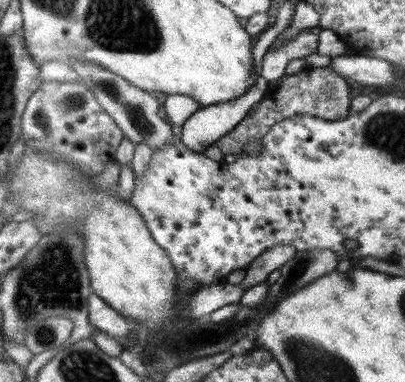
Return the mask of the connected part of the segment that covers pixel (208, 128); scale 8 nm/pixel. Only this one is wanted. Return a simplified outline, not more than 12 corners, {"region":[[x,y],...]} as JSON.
{"region":[[258,76],[238,100],[200,107],[181,141],[203,153],[260,103],[269,82]]}

